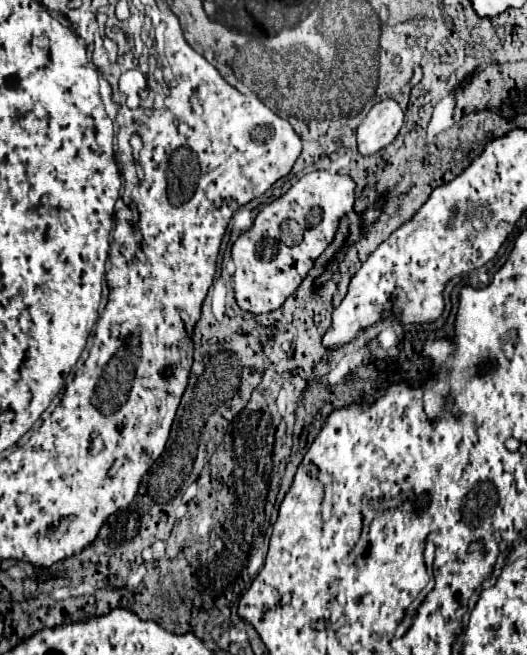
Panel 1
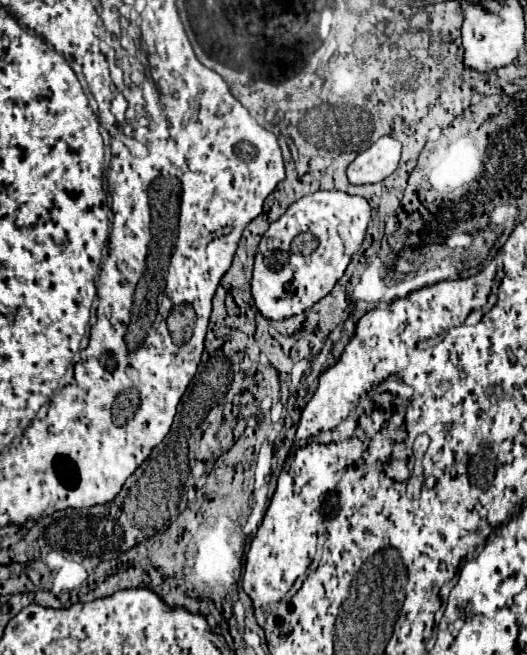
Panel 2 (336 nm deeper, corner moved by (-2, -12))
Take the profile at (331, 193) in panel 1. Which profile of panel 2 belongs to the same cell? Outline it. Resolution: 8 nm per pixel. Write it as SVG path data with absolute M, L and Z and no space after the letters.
M323 190L293 202L263 234L253 266L251 294L257 310L269 320L301 314L331 292L351 256L359 250L371 210L365 198Z

